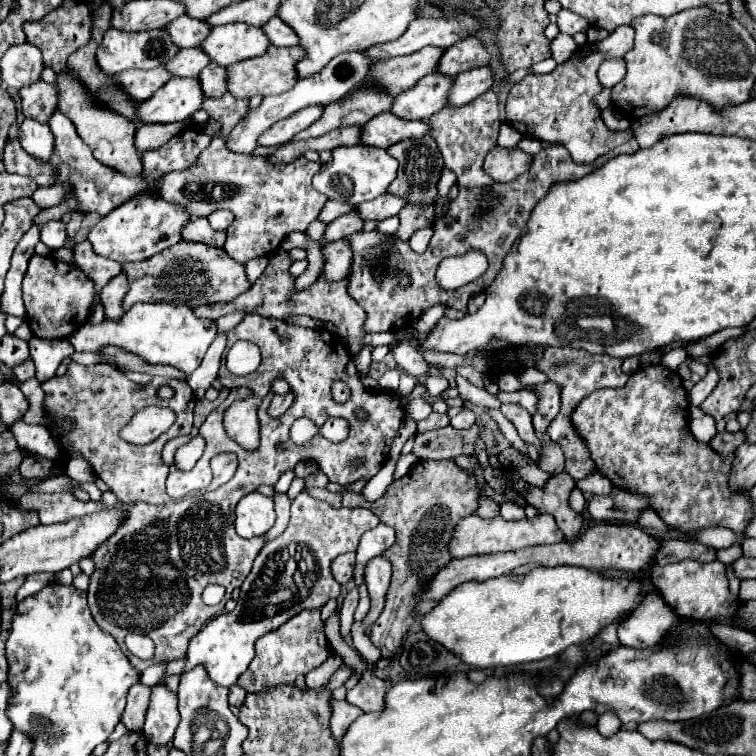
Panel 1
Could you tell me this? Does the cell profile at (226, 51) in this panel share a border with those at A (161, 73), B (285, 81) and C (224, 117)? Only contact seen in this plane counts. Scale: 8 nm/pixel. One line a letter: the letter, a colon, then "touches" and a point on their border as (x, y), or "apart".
A: apart
B: touches (249, 58)
C: apart

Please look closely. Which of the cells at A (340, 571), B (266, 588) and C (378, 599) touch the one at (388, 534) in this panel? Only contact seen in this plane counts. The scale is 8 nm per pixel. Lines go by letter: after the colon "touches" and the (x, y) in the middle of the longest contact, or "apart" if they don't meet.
A: touches (355, 565)
B: touches (364, 533)
C: touches (366, 564)

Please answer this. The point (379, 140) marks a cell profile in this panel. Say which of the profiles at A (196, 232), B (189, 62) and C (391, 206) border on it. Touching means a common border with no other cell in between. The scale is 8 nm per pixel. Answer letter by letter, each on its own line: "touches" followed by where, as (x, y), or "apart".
A: apart
B: apart
C: apart

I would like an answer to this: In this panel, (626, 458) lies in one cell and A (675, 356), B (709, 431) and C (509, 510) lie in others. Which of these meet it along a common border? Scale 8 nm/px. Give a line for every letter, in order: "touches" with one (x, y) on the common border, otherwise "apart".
A: touches (668, 367)
B: touches (691, 431)
C: apart

